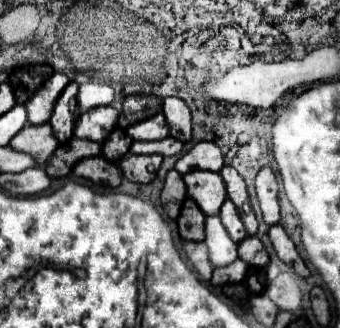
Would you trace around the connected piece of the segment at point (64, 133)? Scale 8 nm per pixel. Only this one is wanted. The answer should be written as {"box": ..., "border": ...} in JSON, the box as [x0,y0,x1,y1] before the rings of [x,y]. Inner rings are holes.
{"box":[50,82,80,142],"border":[[[70,82],[64,88],[64,92],[60,94],[60,98],[58,98],[56,106],[54,106],[52,118],[50,118],[50,124],[54,128],[54,136],[60,142],[66,142],[68,138],[74,136],[74,122],[80,116],[76,94],[78,94],[78,84]]]}

